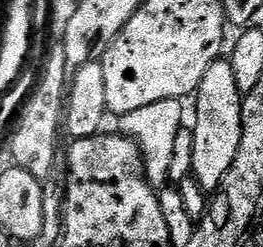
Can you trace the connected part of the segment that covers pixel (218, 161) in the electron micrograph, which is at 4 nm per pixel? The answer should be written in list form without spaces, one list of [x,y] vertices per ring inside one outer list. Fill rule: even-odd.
[[[230,59],[215,60],[213,66],[205,70],[205,78],[201,78],[199,91],[193,97],[195,124],[190,175],[207,194],[218,193],[222,189],[225,174],[229,174],[229,166],[233,166],[233,158],[237,158],[243,133],[243,98],[244,93],[239,91],[237,78],[233,78]]]

